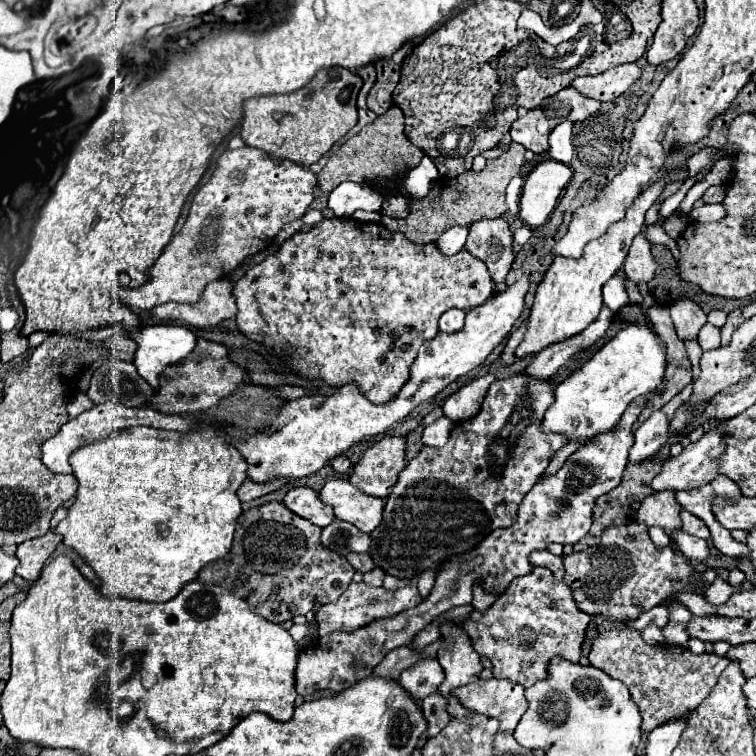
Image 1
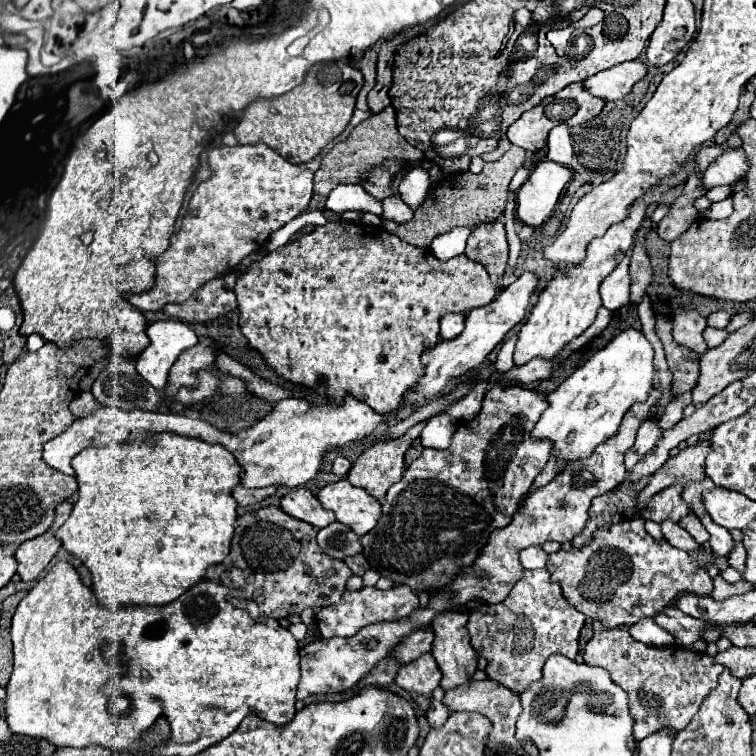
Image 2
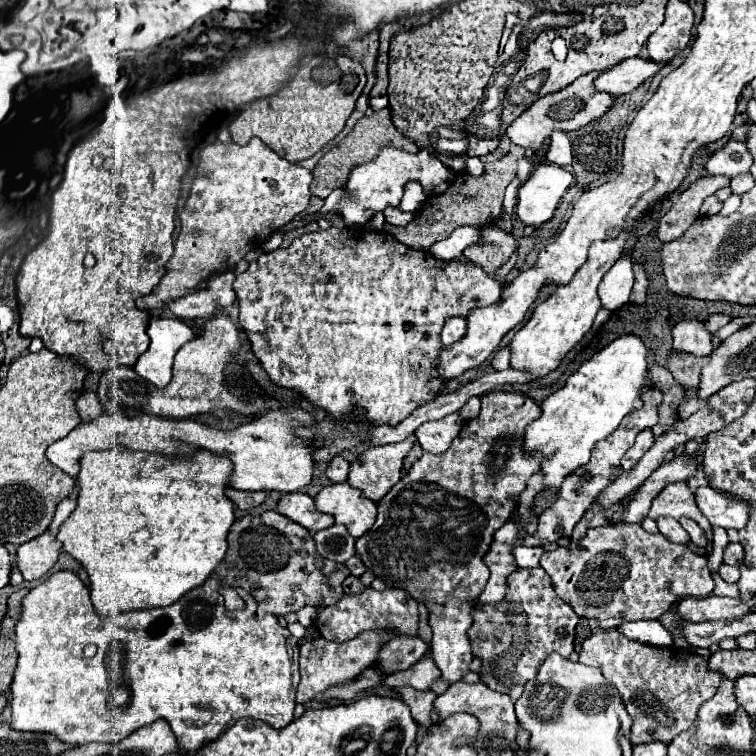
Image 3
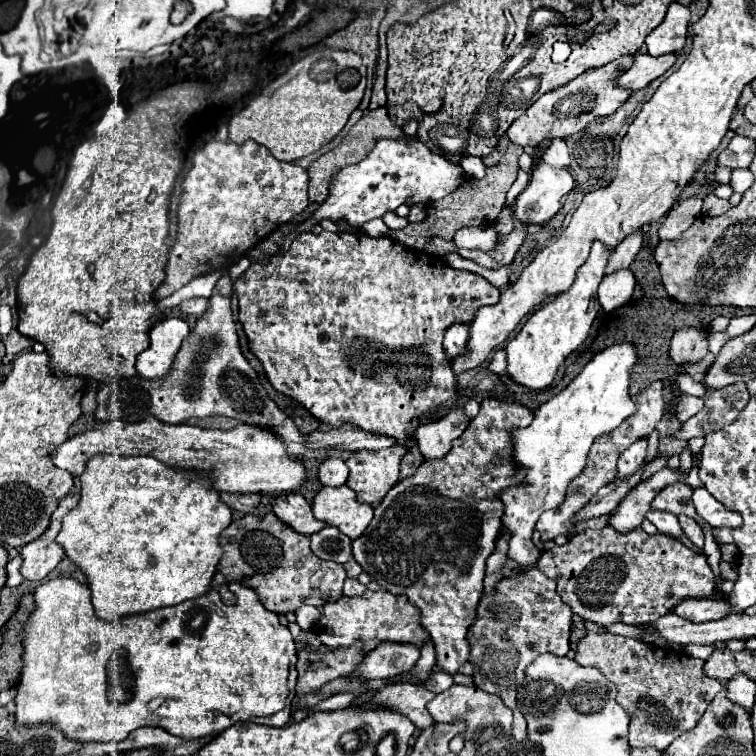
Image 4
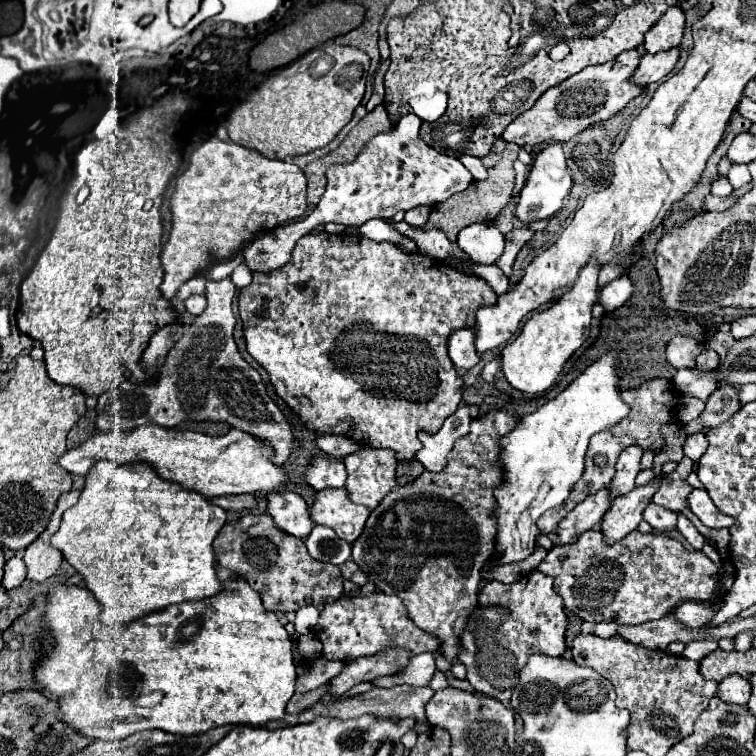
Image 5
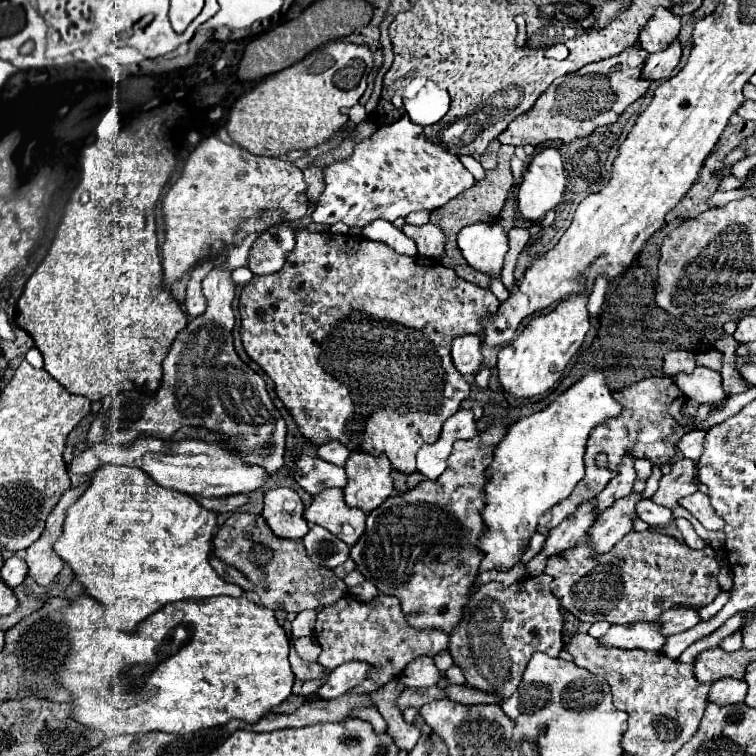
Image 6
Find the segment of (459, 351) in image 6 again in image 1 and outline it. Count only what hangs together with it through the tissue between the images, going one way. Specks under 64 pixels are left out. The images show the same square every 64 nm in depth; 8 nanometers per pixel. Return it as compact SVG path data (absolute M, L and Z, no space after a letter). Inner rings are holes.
M448 310L440 318L440 332L452 334L452 332L458 332L462 326L464 326L464 312L462 310Z

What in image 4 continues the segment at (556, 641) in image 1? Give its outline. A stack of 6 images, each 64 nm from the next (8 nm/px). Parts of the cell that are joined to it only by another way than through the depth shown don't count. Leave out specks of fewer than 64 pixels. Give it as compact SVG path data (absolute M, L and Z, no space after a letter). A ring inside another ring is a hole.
M536 566L526 568L516 578L504 578L496 584L492 596L482 596L476 618L468 628L468 644L470 658L468 662L474 666L472 678L476 688L496 694L502 702L512 708L512 736L517 742L526 741L527 724L519 711L516 694L524 682L524 668L540 654L556 654L566 656L570 650L570 622L572 610L562 602L556 594L556 586L552 578L542 574Z

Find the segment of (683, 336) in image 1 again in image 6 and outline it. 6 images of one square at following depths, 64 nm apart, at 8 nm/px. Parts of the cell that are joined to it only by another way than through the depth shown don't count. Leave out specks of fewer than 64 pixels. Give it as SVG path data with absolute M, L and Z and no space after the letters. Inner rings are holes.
M672 350L664 356L664 374L674 378L680 372L694 372L696 362L694 362L694 352L690 350Z

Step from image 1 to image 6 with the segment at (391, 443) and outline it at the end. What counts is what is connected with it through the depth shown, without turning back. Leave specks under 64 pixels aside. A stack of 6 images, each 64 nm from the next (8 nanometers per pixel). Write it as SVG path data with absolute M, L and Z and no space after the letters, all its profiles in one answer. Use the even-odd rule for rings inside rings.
M350 454L346 460L348 484L344 486L344 500L350 508L360 508L366 514L378 508L386 498L392 496L392 466L384 456Z

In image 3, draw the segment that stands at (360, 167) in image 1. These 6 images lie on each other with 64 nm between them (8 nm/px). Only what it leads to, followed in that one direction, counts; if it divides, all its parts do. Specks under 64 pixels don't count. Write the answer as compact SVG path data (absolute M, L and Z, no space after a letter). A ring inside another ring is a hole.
M382 108L382 110L376 110L376 112L370 112L368 116L362 116L356 126L352 128L352 132L334 148L330 148L318 162L318 166L312 170L312 186L310 186L310 194L312 196L318 196L318 198L328 198L328 194L336 188L340 188L344 182L346 182L346 176L348 172L354 168L354 166L360 166L368 160L372 160L380 146L400 146L402 150L408 150L408 152L414 152L418 146L404 134L400 134L392 120L390 120L390 110L388 108Z

